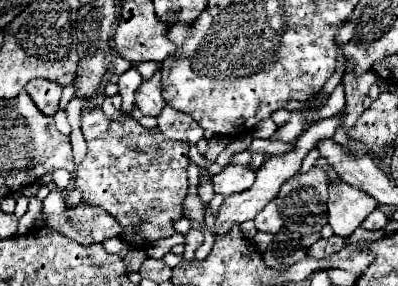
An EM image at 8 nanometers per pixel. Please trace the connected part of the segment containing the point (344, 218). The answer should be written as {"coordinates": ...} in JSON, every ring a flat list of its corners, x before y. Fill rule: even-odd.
{"coordinates":[[342,180,330,182,328,190,328,224,332,226,334,234,342,238,348,238,378,206,372,196,350,184,344,184]]}

